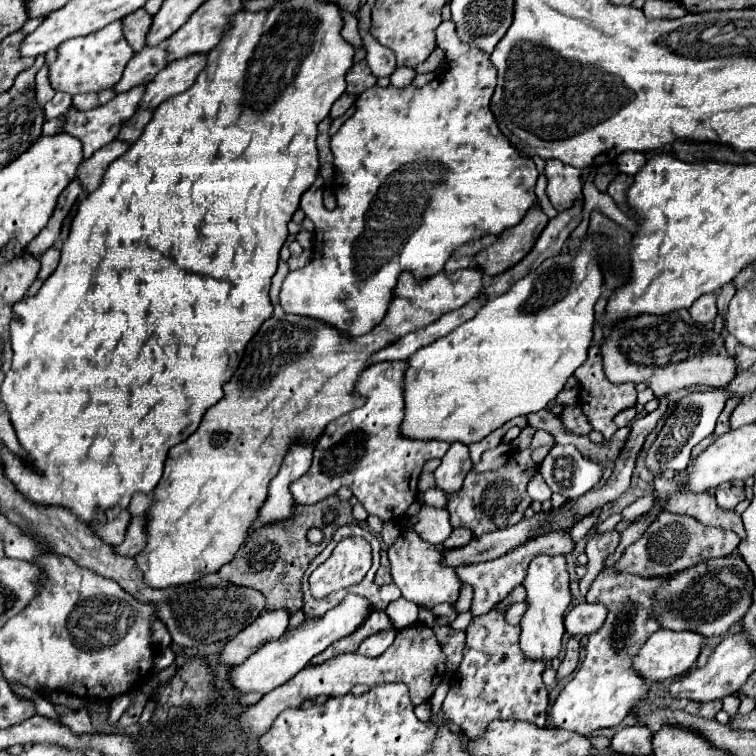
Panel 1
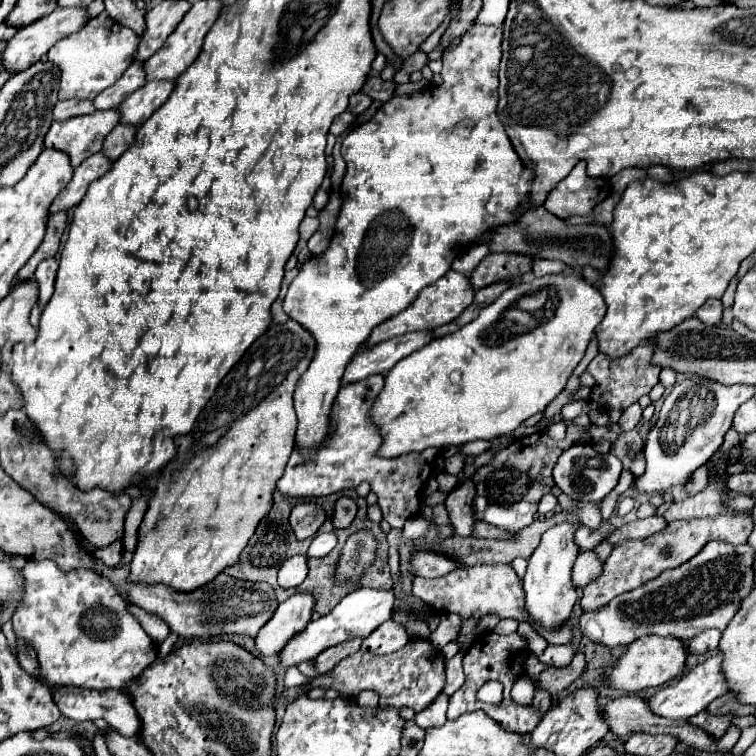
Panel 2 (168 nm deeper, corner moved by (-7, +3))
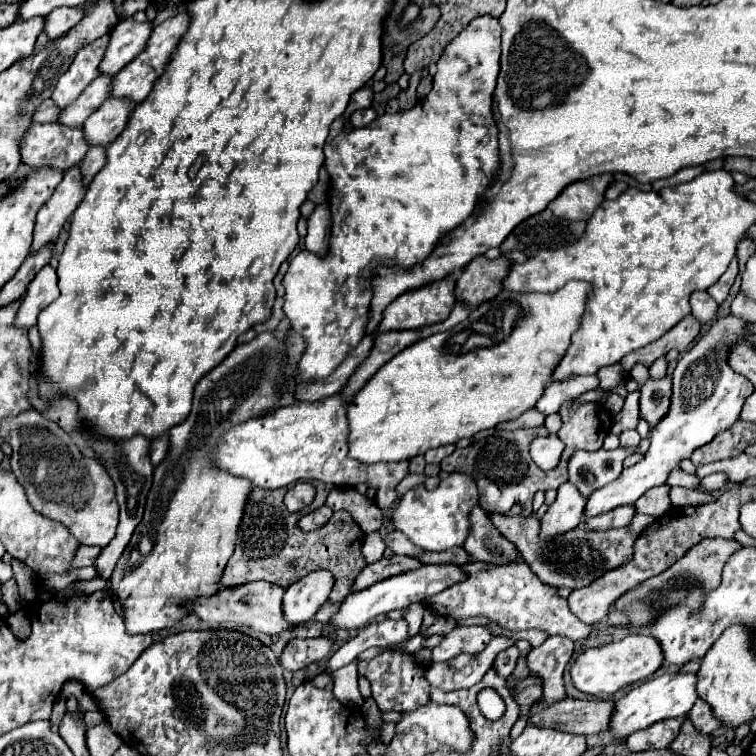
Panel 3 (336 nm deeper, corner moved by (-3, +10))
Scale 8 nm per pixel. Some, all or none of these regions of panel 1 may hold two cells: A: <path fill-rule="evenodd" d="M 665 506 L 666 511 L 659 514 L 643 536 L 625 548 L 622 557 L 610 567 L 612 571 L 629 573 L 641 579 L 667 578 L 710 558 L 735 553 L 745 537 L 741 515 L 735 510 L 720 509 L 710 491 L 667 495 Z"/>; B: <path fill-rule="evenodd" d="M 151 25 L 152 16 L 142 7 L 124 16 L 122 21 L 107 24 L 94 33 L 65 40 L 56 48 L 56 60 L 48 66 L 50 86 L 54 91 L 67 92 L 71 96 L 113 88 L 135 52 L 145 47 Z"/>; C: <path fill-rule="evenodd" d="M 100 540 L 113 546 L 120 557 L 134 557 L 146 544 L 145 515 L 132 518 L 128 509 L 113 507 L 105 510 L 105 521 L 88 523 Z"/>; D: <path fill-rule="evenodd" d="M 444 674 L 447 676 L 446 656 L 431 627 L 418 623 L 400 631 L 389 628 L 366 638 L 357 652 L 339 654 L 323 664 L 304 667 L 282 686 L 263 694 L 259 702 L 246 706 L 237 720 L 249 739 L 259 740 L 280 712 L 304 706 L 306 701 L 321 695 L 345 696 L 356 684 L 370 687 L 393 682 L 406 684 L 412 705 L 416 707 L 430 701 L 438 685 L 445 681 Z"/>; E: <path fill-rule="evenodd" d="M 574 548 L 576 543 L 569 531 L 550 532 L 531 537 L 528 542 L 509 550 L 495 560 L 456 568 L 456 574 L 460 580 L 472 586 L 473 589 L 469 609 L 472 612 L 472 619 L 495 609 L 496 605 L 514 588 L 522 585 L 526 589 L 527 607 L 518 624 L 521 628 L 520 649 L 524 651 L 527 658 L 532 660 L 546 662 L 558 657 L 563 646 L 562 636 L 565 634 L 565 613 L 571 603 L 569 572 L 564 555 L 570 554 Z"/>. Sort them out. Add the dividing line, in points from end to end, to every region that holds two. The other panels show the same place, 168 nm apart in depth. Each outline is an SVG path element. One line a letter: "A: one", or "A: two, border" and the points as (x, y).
A: two, border (664, 511), (692, 516), (702, 524), (731, 529), (741, 538)
B: two, border (121, 21), (123, 37), (134, 53)
C: two, border (131, 517), (127, 523), (123, 539), (113, 547)
D: two, border (397, 631), (394, 639), (379, 655), (370, 657), (357, 653)
E: two, border (563, 555), (548, 552), (541, 552), (536, 555), (527, 565), (521, 584)

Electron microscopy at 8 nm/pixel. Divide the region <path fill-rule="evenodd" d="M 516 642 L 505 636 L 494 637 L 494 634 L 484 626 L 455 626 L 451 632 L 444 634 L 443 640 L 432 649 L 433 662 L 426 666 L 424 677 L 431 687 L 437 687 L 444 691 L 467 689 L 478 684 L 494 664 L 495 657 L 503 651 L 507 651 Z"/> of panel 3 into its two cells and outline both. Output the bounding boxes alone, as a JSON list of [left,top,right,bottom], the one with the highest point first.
[[432,626,494,661],[424,636,516,691]]

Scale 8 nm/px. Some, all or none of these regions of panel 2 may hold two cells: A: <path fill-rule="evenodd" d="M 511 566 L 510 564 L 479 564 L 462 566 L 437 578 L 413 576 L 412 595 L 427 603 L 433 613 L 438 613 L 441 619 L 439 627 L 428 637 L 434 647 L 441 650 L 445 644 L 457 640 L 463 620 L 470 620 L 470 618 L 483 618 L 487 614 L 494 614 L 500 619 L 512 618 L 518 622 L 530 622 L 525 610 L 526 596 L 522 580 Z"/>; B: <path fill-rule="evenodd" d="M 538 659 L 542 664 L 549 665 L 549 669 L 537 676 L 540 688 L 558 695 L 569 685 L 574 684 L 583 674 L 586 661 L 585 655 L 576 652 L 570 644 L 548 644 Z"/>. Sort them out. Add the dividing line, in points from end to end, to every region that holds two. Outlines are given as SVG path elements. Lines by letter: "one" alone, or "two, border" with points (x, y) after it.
A: two, border (438, 614), (444, 611), (456, 612), (463, 619)
B: two, border (575, 651), (570, 661), (566, 664), (549, 667)

